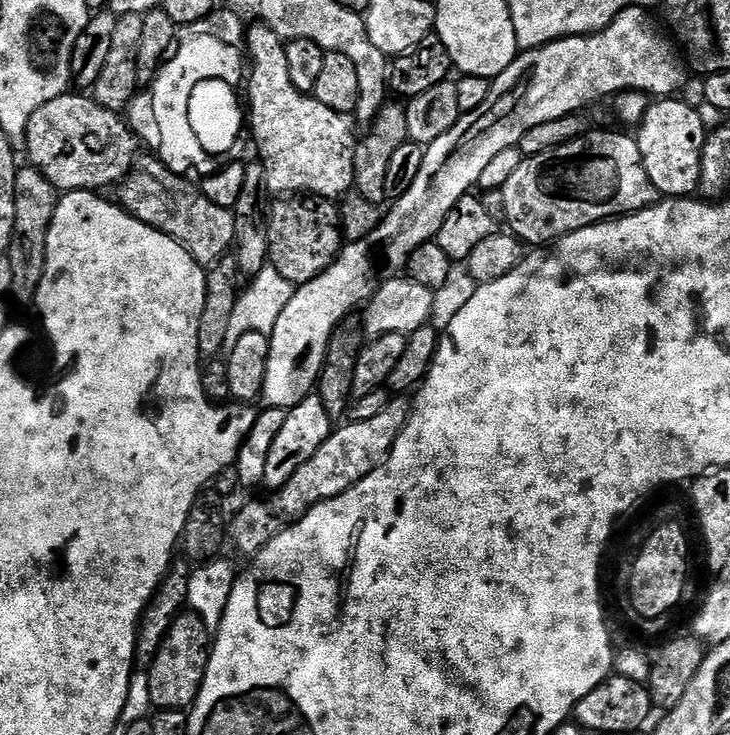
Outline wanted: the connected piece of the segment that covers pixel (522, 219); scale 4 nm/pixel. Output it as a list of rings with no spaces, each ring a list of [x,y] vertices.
[[[589,131],[546,154],[525,158],[502,189],[504,220],[511,235],[528,246],[548,246],[583,228],[631,216],[657,203],[658,193],[642,166],[635,135],[619,131]]]

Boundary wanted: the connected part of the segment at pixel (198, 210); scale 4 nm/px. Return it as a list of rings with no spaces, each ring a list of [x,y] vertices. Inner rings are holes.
[[[141,155],[119,185],[118,203],[138,222],[174,238],[201,266],[215,266],[233,251],[236,243],[236,213],[223,208],[189,177],[169,170],[155,155]]]

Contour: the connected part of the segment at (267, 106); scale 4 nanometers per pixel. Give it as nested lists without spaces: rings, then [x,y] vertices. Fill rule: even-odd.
[[[256,22],[252,29],[247,29],[246,56],[250,61],[250,75],[246,80],[246,120],[249,125],[252,123],[252,136],[260,151],[258,160],[264,166],[267,191],[311,194],[339,201],[354,188],[357,133],[352,133],[341,113],[330,110],[330,106],[322,106],[315,95],[299,92],[294,82],[290,82],[284,46],[285,41],[263,22]]]

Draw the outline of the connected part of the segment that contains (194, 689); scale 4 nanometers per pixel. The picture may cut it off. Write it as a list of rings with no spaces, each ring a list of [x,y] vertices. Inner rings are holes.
[[[184,610],[180,617],[173,619],[166,629],[164,641],[147,669],[152,708],[156,710],[188,710],[198,698],[202,682],[208,669],[210,651],[210,629],[202,618],[191,610]]]

